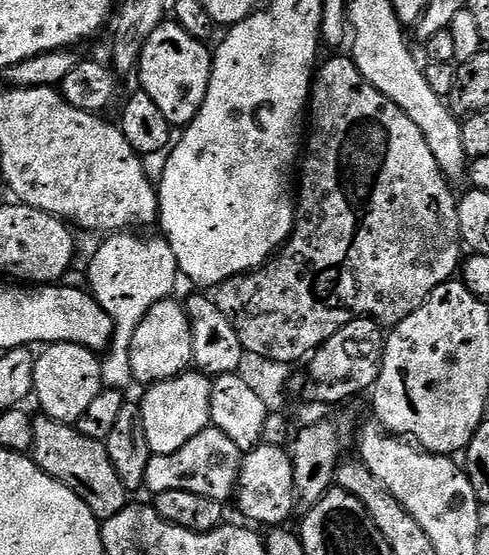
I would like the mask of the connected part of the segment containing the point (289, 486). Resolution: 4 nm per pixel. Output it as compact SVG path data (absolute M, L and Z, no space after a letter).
M260 444L255 449L246 451L239 473L238 502L239 510L248 518L244 518L248 523L267 526L266 528L279 528L290 523L287 521L290 520L291 513L297 510L297 495L291 455L284 447Z

